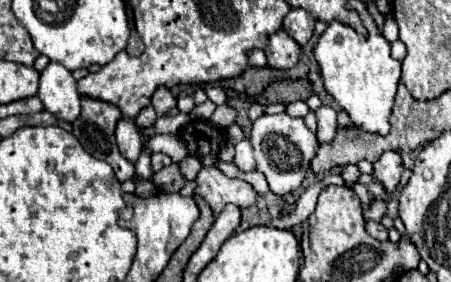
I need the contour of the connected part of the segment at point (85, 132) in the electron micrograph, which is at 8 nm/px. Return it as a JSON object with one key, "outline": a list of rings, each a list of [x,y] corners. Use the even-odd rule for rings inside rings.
{"outline":[[[81,96],[81,114],[77,120],[71,122],[73,126],[73,136],[81,142],[81,146],[95,158],[99,160],[105,160],[113,166],[119,182],[125,182],[129,178],[133,178],[135,170],[133,170],[133,164],[129,164],[129,160],[125,160],[119,150],[117,150],[117,144],[115,144],[115,126],[121,118],[121,112],[117,106],[109,104],[109,102],[103,102],[103,100],[95,100],[95,98],[89,98],[89,96]]]}

